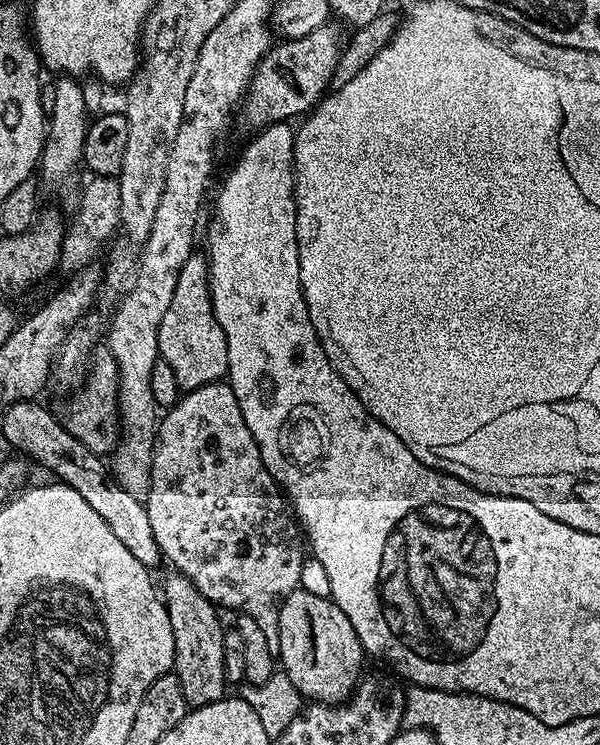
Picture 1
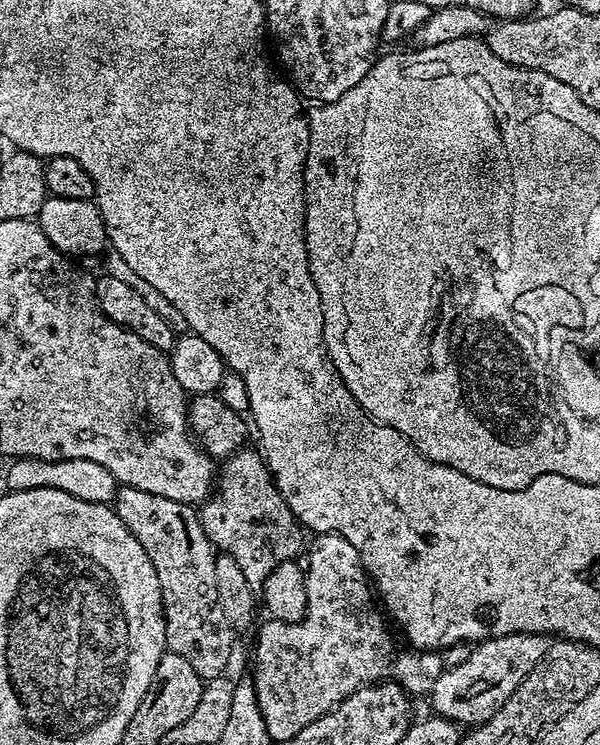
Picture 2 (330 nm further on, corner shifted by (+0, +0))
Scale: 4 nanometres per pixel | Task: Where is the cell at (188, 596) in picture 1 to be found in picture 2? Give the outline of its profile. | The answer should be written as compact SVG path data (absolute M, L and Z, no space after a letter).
M125 487L117 491L114 507L118 518L122 518L126 530L130 530L130 534L138 538L142 550L146 550L158 574L158 586L164 603L167 651L186 658L186 662L194 666L194 674L198 674L201 681L207 682L225 675L229 671L227 668L232 660L232 647L235 646L238 636L221 609L217 578L214 575L218 552L208 541L206 530L202 530L197 509L191 504L174 502L174 498L162 498L162 494L146 494L146 490Z

